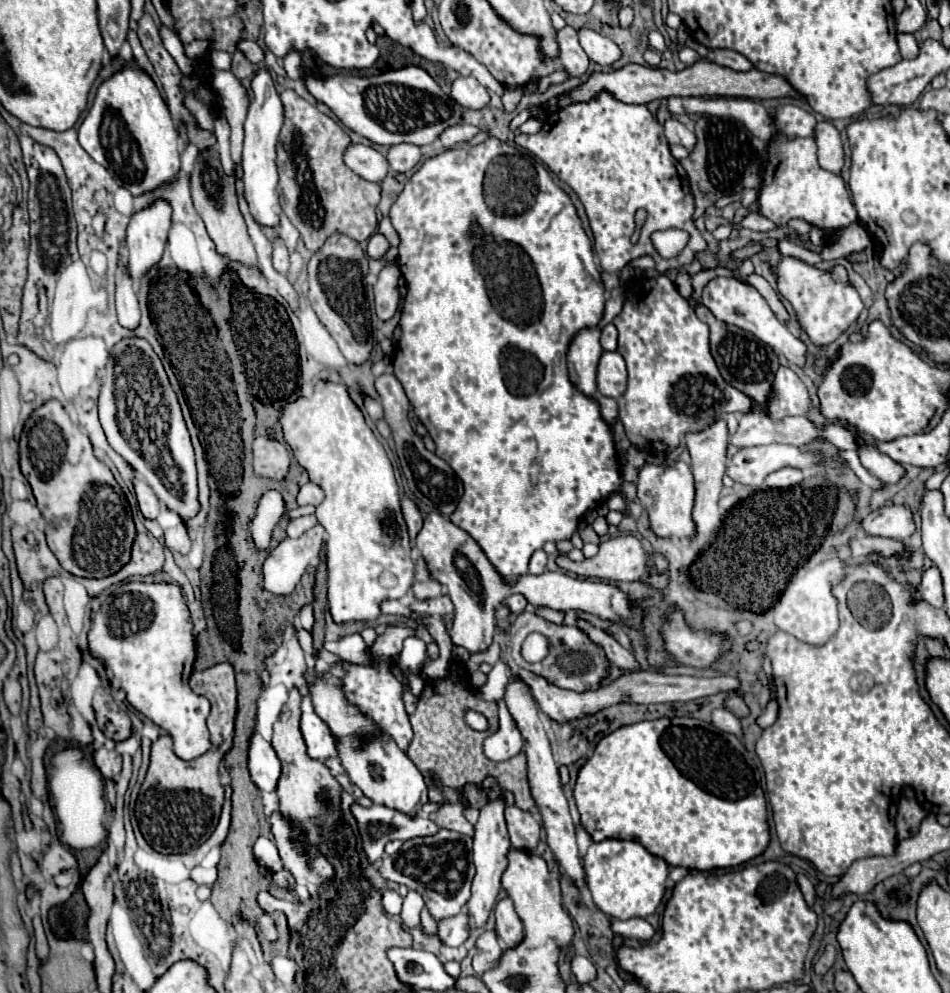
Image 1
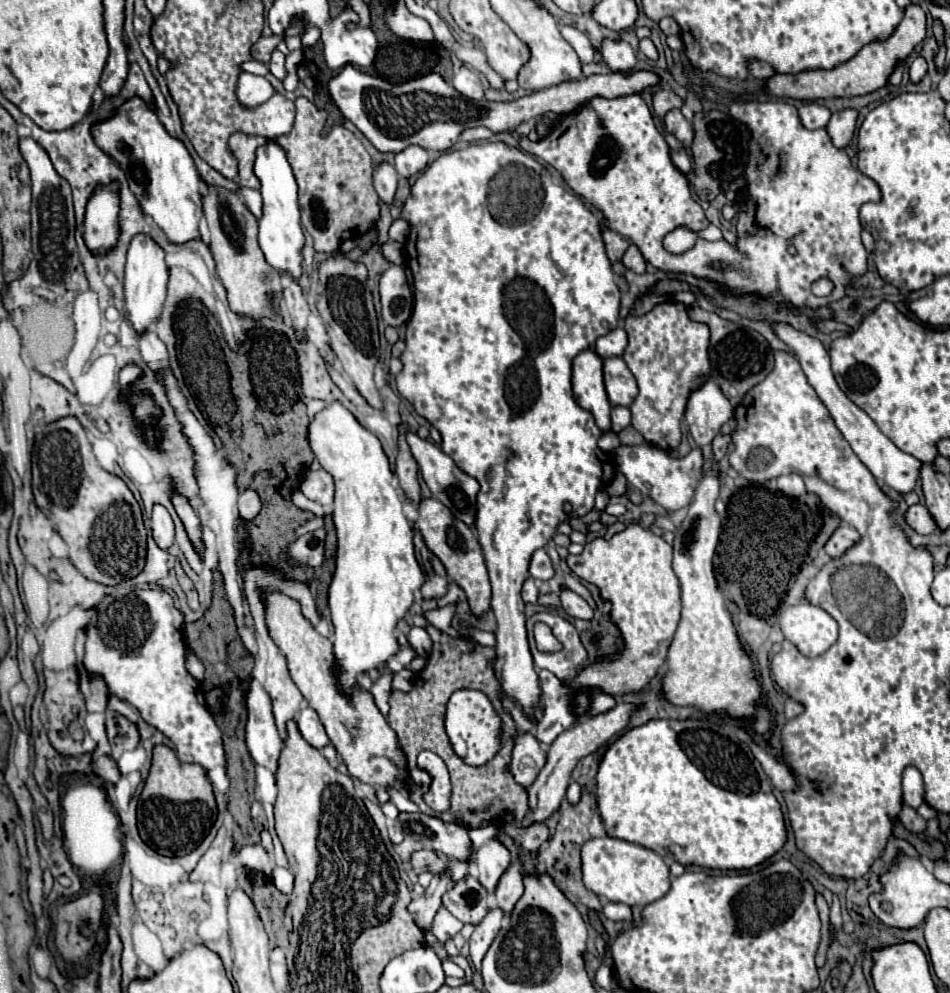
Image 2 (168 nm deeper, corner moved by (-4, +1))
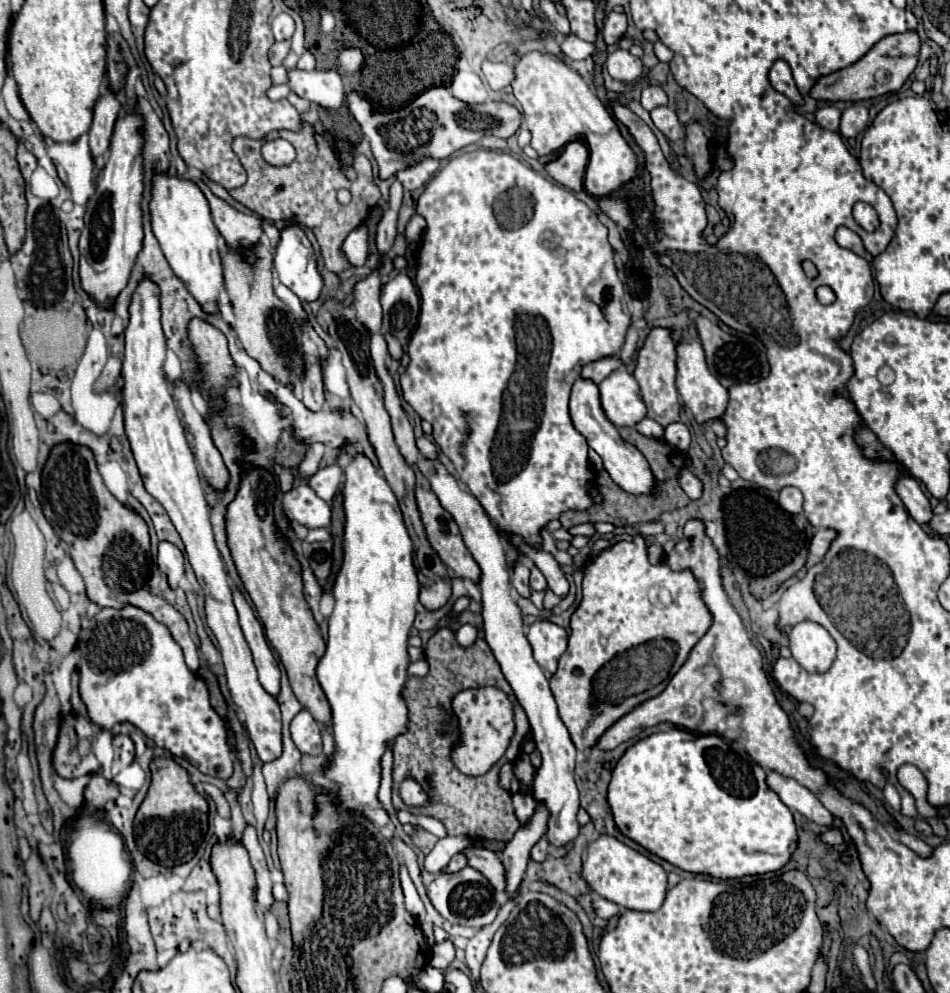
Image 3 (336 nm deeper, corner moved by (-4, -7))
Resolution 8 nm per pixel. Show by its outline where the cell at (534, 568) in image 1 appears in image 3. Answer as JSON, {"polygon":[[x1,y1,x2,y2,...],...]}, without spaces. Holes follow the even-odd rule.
{"polygon":[[532,566,530,570,532,570,532,574,530,574,530,588,532,588,532,590,546,590,548,584,546,584,544,574,542,574,536,566]]}

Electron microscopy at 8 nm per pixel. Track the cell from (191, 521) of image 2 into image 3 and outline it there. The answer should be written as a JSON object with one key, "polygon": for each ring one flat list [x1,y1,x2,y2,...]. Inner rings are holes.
{"polygon":[[150,280,140,282,134,292,132,306,130,306,130,324,124,336,126,336,126,356,122,366,122,376,124,376,122,404,124,404,128,442,132,446,146,490,166,508,172,524,176,526,186,546,186,554,196,572,196,578,204,590,208,626,214,632,222,652,232,700,236,706,242,708,246,716,246,728,250,732,250,740,254,742,260,760,272,762,282,754,282,722,280,722,278,702,258,682,258,674,252,662,248,642,238,624,238,612,234,608,224,562,214,544,214,534,208,518,208,504,204,498,198,464,188,444,186,430,178,414,178,406,172,398,170,382,166,380,164,374,166,344,160,326,160,298,158,298,158,286,152,284]]}

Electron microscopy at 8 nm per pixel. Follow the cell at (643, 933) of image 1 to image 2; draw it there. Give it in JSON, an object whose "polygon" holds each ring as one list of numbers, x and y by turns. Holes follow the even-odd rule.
{"polygon":[[606,902,604,904,604,916,616,922,630,922,632,920,632,910,626,904,614,904,614,902]]}

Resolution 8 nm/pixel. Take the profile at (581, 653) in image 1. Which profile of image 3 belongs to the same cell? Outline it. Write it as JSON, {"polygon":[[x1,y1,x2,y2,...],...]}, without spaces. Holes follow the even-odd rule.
{"polygon":[[536,620,528,628,528,640,534,650,536,662,544,668,554,672,558,666,558,658,564,654,568,644,568,632,548,620]]}

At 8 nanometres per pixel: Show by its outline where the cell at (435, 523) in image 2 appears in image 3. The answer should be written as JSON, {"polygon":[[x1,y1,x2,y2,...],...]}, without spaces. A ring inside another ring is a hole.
{"polygon":[[416,488,416,502,422,514,426,536,442,562,452,568,458,578,470,578,472,582,478,582,480,568,466,550,452,514,440,506,432,490]]}

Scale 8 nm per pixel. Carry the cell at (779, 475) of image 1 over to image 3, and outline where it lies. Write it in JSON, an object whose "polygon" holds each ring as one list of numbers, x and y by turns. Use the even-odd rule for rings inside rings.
{"polygon":[[792,486,780,490,780,506,790,514,800,514,802,512,802,492]]}

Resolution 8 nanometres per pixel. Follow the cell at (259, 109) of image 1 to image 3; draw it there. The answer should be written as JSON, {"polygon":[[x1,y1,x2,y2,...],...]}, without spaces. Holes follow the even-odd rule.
{"polygon":[[296,224,280,232,280,244,274,250,274,270,302,302,320,298,324,278,316,268,316,254,304,230]]}

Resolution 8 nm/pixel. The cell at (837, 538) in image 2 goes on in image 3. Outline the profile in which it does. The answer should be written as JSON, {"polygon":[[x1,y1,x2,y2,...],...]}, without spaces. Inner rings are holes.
{"polygon":[[822,528,822,530,814,530,814,534,812,534,812,538,810,538,808,566,816,564,816,562,820,562,820,560,824,558,824,554,828,552,830,542,834,540,834,536,836,536,834,530,826,530,826,528]]}

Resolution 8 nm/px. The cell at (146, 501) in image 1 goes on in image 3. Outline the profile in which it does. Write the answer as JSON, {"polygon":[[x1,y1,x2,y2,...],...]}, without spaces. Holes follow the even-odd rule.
{"polygon":[[160,542,160,546,158,546,158,568,166,574,170,588,178,588,180,580,184,578,184,556,182,556,182,552,170,542]]}

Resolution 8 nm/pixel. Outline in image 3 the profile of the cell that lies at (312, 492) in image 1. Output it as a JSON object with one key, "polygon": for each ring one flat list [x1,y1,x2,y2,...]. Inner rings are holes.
{"polygon":[[330,464,330,466,324,466,324,468,318,468,318,472,310,478,308,486,324,500,324,502,332,502,334,494,338,492,340,484,342,484,342,476,344,476,344,470,338,466,338,464]]}

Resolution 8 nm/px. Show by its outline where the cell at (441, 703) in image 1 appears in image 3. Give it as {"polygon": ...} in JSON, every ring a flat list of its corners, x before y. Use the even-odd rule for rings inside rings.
{"polygon":[[440,628,424,648,426,660,430,664,430,672,422,678,412,676,404,688,404,700,408,704,408,730,406,734,398,736,392,752,394,752,394,790,392,790,392,804,396,810,410,810,414,814,434,816,442,820,448,828,448,834,462,834,468,838,490,838,490,840,510,840,514,832,520,828,518,818,514,816,512,796,508,790,500,786,500,768,506,762,516,762,520,756,520,744,524,736,530,732,528,718,520,704,514,698,514,712,516,712,516,734,500,758,486,774,482,776,468,776,462,774,452,762,452,750,460,742,460,728,458,720,452,714,452,700,458,692,466,688,482,688,482,686,496,686,502,688,506,694,512,696,510,684,506,682,490,646,480,636,472,646,462,648,456,642,456,636,450,628],[406,778,414,778,428,796,426,806,406,806,400,798,400,784]]}

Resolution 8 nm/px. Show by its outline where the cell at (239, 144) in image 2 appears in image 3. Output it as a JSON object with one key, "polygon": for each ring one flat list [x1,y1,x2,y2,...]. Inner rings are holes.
{"polygon":[[304,124,302,132,273,131,271,137,284,138,284,140,292,142,292,146,296,148,296,160,288,166,274,168,262,160,261,143,258,140,250,140,244,136,236,138,232,142,232,150,238,154,242,166,248,174,248,180,244,186,230,190,230,196,236,202,244,204,248,210,260,214,262,218,268,218,268,220,294,218,294,222,312,228,316,234,316,240,322,248,326,268,336,274,342,270,348,270,350,262,344,262,342,242,350,230,358,228,366,220,368,212,380,200,380,190,372,180,372,166,370,166,368,158,362,154,354,156,354,168,358,172,358,178,354,182,350,182,344,176,344,170,342,170,338,158,334,156,336,150,334,150,334,140,330,134,316,134,310,124],[340,188,350,190,350,194,352,194,350,204,338,202,336,192]]}

